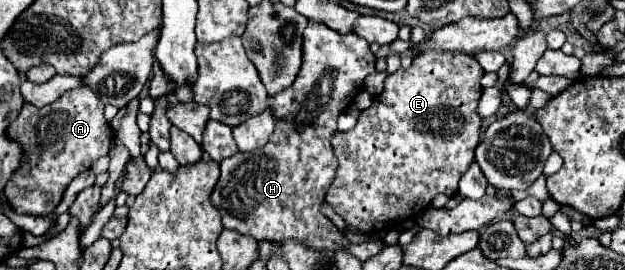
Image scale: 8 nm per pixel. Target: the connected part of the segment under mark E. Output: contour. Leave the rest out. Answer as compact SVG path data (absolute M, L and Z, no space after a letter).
M432 50L416 56L408 70L400 68L394 74L390 74L384 82L382 94L378 94L374 98L370 108L362 110L362 114L358 118L358 124L348 132L336 132L332 136L332 148L334 148L334 154L338 158L338 164L340 164L338 174L336 174L336 182L330 186L330 190L326 194L326 202L332 206L332 210L338 216L342 216L346 224L363 232L368 232L373 227L372 224L380 224L380 232L386 232L386 230L396 228L398 222L418 216L422 210L426 210L430 206L434 196L438 196L438 194L454 196L458 192L458 180L470 168L470 164L474 162L474 150L478 146L478 136L480 136L480 128L482 128L482 118L478 116L478 102L480 102L480 96L482 96L482 90L484 90L482 84L480 84L482 76L484 76L484 68L478 64L476 58L464 56L464 54L440 54L440 52L432 52Z

